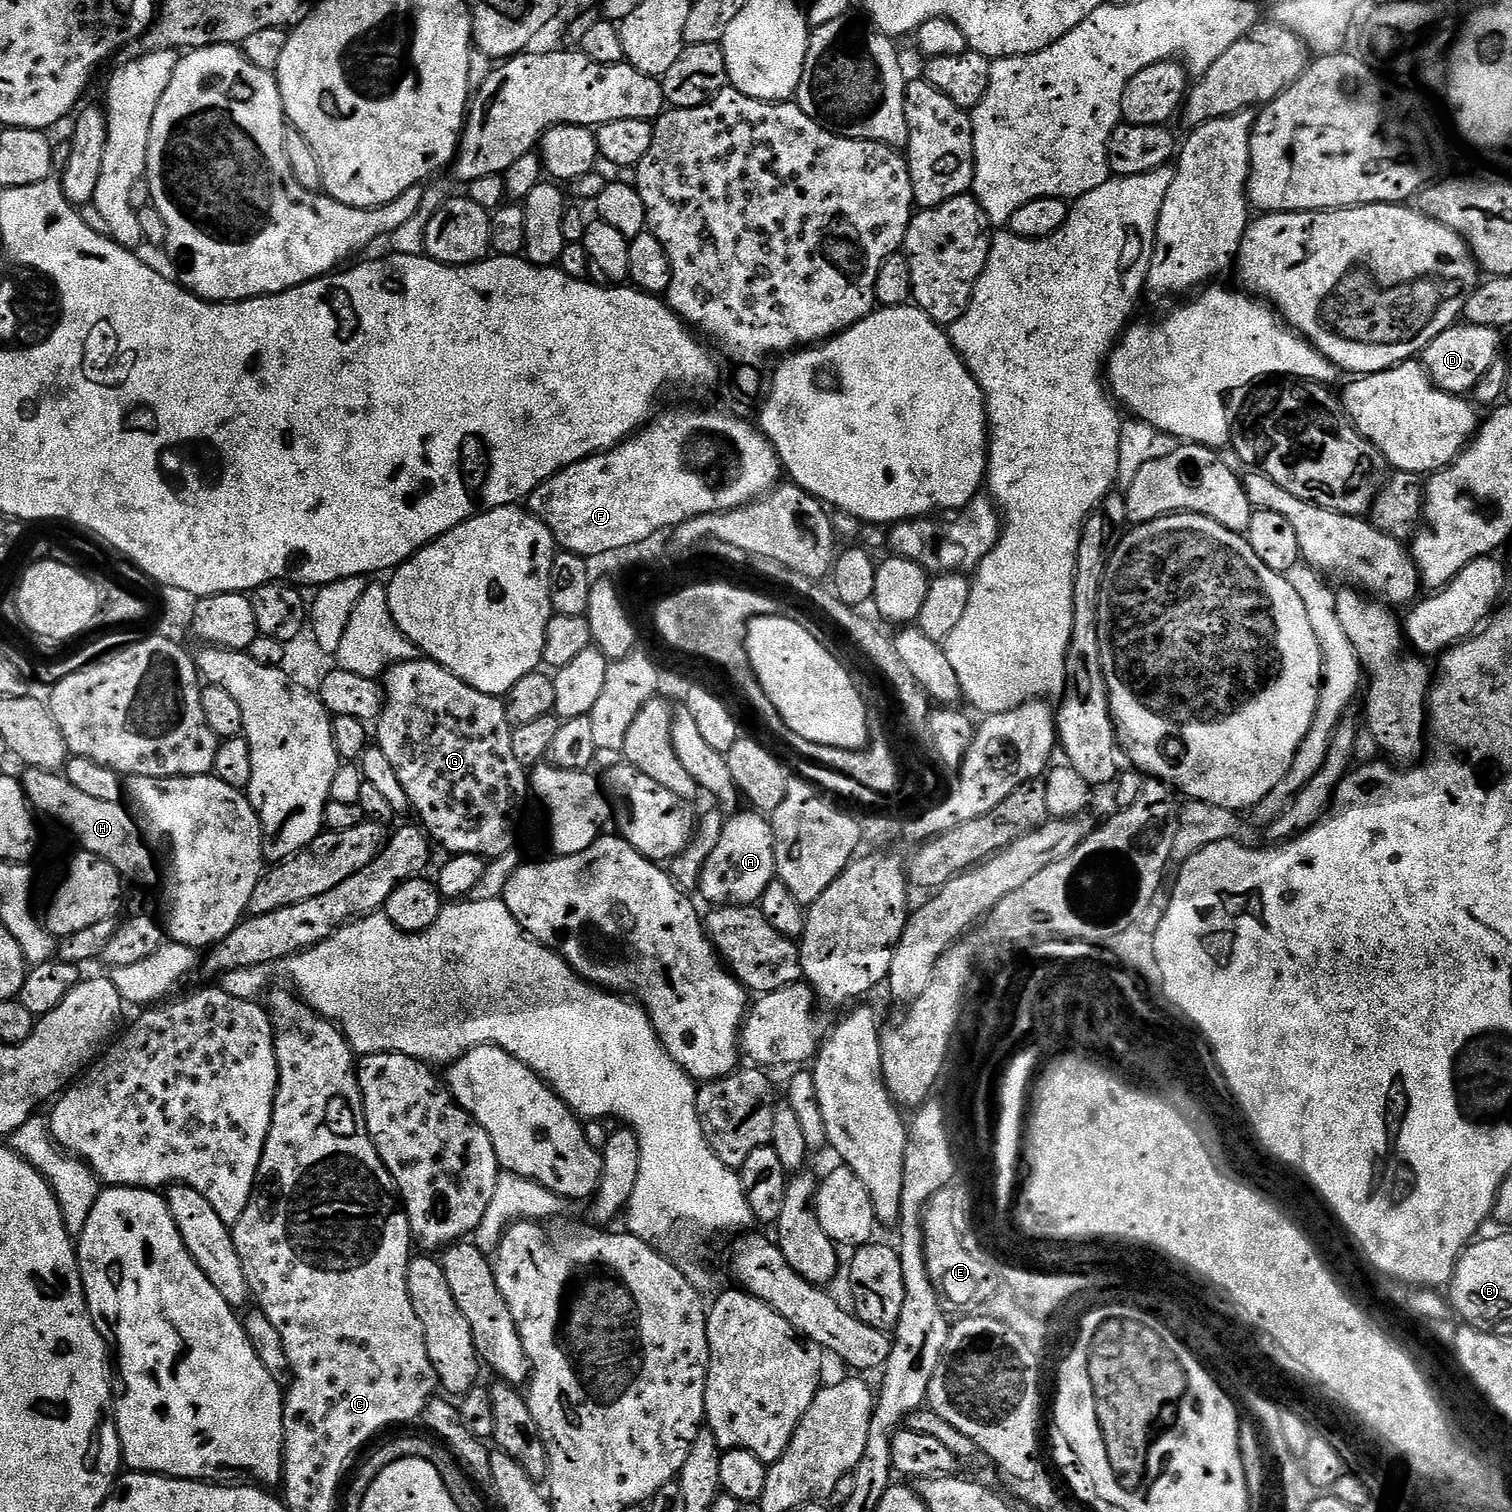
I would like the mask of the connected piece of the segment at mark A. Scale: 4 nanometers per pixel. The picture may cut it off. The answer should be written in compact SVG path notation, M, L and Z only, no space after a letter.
M755 810L747 811L740 812L737 816L729 815L725 819L718 846L710 850L704 869L700 871L699 899L704 899L708 906L746 908L759 905L762 894L766 894L766 886L770 886L770 882L777 879L772 821L767 815Z

